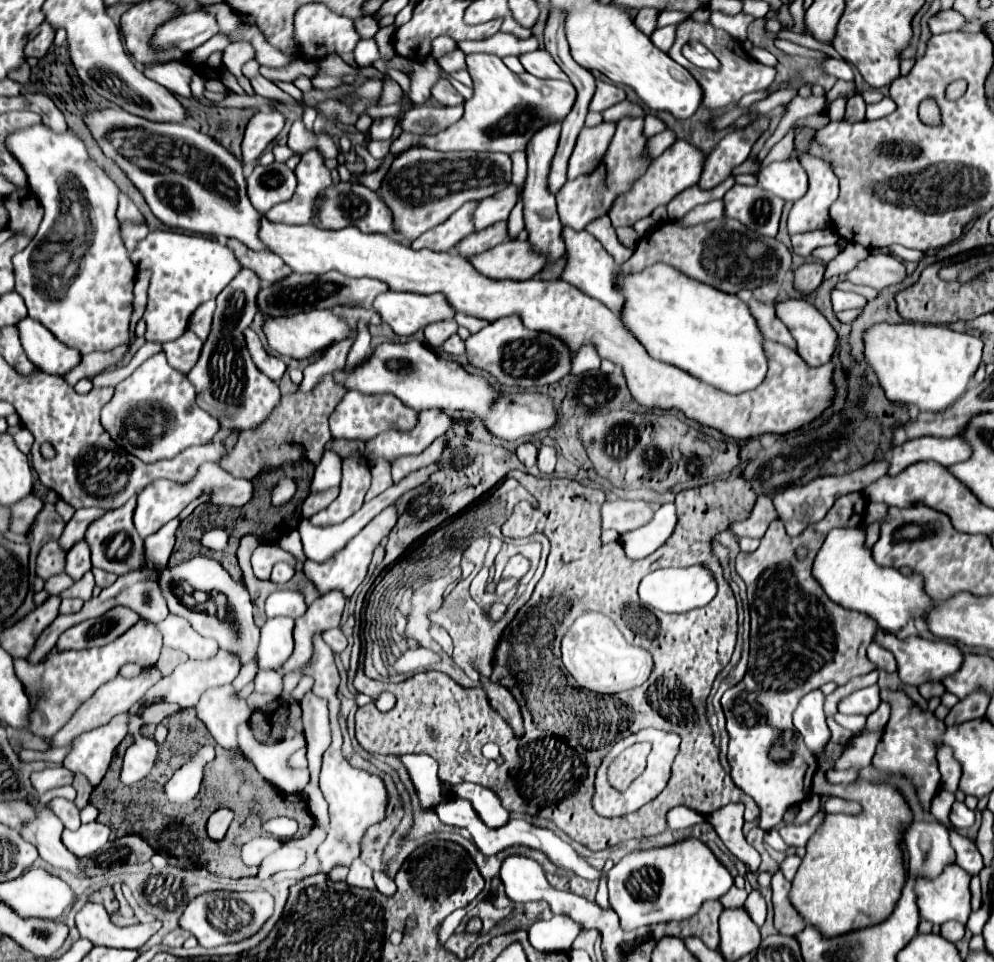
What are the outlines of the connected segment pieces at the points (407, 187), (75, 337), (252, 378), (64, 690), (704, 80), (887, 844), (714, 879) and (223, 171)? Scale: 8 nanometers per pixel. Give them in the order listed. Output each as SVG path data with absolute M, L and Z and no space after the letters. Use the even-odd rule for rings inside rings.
M426 147L404 151L388 169L380 185L380 199L390 209L394 231L408 243L424 231L444 223L466 201L480 201L510 185L512 161L504 153L442 153Z
M40 123L36 127L10 135L10 141L6 145L14 153L14 157L22 163L28 175L30 189L34 191L34 195L38 197L40 205L46 211L40 223L40 229L30 241L30 245L24 251L16 253L12 259L14 273L16 273L14 289L22 295L28 307L28 317L32 317L34 321L40 321L62 343L78 349L82 355L92 351L112 351L118 345L130 343L132 339L130 317L134 311L132 289L136 279L136 265L130 261L130 253L124 247L124 241L120 237L120 223L116 219L118 187L88 157L84 143L70 129L66 133L54 133L52 129L46 129L44 123ZM64 253L72 253L74 259L78 257L76 271L72 273L72 287L66 287L64 269L58 269L64 265L52 263L58 255L64 255Z
M242 269L238 277L234 277L234 281L226 285L226 289L216 297L212 333L202 347L202 355L198 363L188 373L190 383L196 389L198 407L202 407L212 417L216 417L220 427L224 429L236 427L244 431L260 425L270 415L280 395L278 385L270 381L264 373L258 373L256 365L250 361L250 355L246 353L244 335L242 335L242 331L252 323L258 311L256 307L258 291L260 291L260 279L250 269Z
M120 637L118 641L112 641L102 647L92 647L82 651L62 651L62 653L52 651L46 657L46 661L38 663L36 667L20 659L18 667L14 667L14 673L22 683L30 701L30 711L28 711L30 717L26 729L34 737L50 739L58 729L66 725L66 721L70 721L76 709L84 701L88 701L100 685L116 677L116 671L120 671L124 663L136 659L156 659L156 655L160 655L160 647L162 647L162 637Z
M682 21L678 27L676 27L676 43L672 45L672 49L668 51L668 55L678 61L680 65L684 65L692 75L694 79L700 81L700 87L704 89L704 107L708 109L718 109L718 107L726 107L728 103L732 103L734 99L738 97L744 97L746 93L752 93L752 91L760 91L760 89L766 89L774 83L774 67L766 67L766 65L760 65L758 61L754 61L740 45L740 41L732 39L726 31L722 29L714 29L712 25L708 23L698 23L698 21ZM688 39L696 39L700 43L704 43L714 55L716 59L720 61L720 69L718 71L710 71L710 69L700 69L700 67L694 67L688 59L684 59L682 55L682 45L688 41Z
M822 771L814 775L812 787L816 793L830 793L834 797L858 801L862 805L862 813L856 817L826 813L822 825L816 829L816 833L806 843L806 855L792 881L792 889L788 897L790 903L794 905L794 909L798 909L800 917L808 925L816 927L828 939L846 935L850 931L860 931L870 925L878 925L886 921L886 917L890 917L890 911L894 911L896 901L900 899L900 891L906 879L898 839L902 837L902 827L906 827L912 821L912 813L904 797L890 785L872 785L868 781L856 781L850 785L832 787L826 783L826 775Z
M688 837L666 847L638 849L620 859L608 873L608 901L620 917L620 927L624 931L632 931L642 925L692 917L698 913L702 901L718 899L732 885L732 875L714 857L714 853L700 839Z
M124 109L86 111L84 123L102 153L126 173L166 227L236 237L250 249L264 249L262 241L258 241L260 213L246 195L242 163L214 137L188 125L154 123Z

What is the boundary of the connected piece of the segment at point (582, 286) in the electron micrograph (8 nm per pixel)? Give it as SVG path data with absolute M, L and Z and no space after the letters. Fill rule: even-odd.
M562 227L562 239L564 239L564 245L566 245L566 265L564 265L560 277L564 281L568 281L570 285L578 287L580 291L584 291L586 295L602 301L608 309L620 311L620 305L624 303L624 297L614 287L614 279L618 277L620 267L614 263L614 259L608 255L608 251L588 231L578 231L576 233L570 227Z

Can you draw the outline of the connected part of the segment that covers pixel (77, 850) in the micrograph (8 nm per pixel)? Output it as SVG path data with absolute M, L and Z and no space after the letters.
M94 821L88 825L80 825L80 829L76 829L76 831L64 829L62 843L76 857L88 857L108 843L108 835L110 835L110 829L106 825Z

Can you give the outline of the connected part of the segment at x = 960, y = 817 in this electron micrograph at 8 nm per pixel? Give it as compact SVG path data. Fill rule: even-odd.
M956 801L952 805L952 811L950 811L950 821L956 829L966 829L974 823L974 811L970 811L964 803Z

